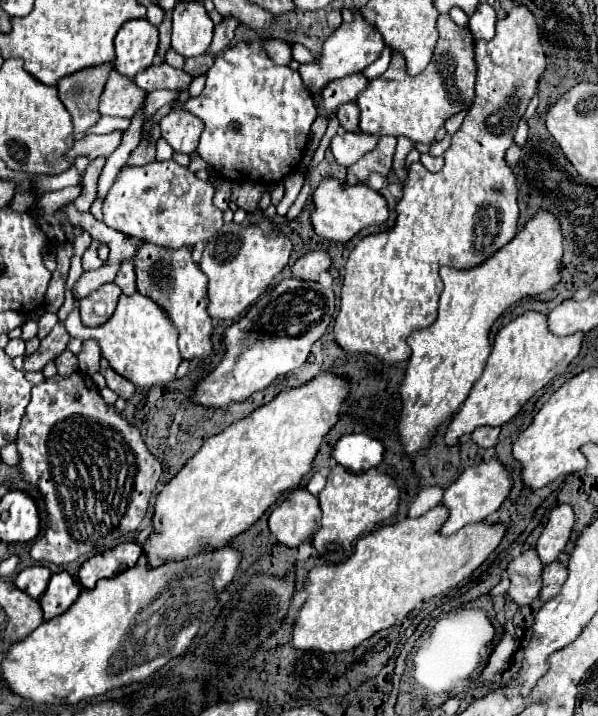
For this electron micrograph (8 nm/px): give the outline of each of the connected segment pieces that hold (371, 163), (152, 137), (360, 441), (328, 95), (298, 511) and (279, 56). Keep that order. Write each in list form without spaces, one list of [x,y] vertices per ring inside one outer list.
[[[380,137],[376,149],[372,149],[352,167],[348,167],[348,173],[354,173],[360,183],[364,183],[372,171],[378,171],[380,175],[388,175],[392,171],[394,153],[396,153],[396,137]]]
[[[154,123],[150,133],[146,137],[142,137],[138,147],[130,153],[130,157],[126,161],[126,167],[142,167],[142,165],[148,165],[150,161],[154,161],[158,139],[160,139],[160,125]]]
[[[364,433],[358,435],[344,435],[332,451],[332,457],[352,473],[364,473],[384,459],[384,443],[368,437]]]
[[[352,73],[348,77],[330,81],[330,85],[326,85],[322,89],[324,103],[322,103],[320,111],[330,117],[338,109],[338,105],[342,105],[346,101],[356,101],[358,93],[364,91],[368,87],[368,83],[370,83],[370,79],[364,73]]]
[[[296,489],[270,513],[268,527],[280,545],[298,547],[318,531],[320,517],[318,497],[306,489]]]
[[[262,39],[262,41],[264,41],[264,49],[268,49],[270,57],[278,65],[288,65],[292,61],[292,49],[288,43],[284,43],[280,39]]]

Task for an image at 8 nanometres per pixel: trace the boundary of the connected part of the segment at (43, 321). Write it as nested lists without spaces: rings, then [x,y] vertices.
[[[44,313],[40,319],[38,319],[38,337],[40,339],[44,339],[50,331],[52,331],[52,327],[58,323],[58,317],[56,317],[56,313]]]

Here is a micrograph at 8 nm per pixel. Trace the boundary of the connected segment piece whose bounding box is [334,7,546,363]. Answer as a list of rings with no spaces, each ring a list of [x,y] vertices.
[[[514,7],[502,21],[496,23],[496,35],[492,41],[478,41],[476,43],[476,63],[478,63],[478,79],[476,79],[476,97],[474,103],[468,111],[468,115],[464,117],[462,127],[452,135],[452,145],[450,149],[444,153],[444,167],[438,173],[430,173],[426,167],[422,167],[422,163],[412,163],[408,167],[408,175],[402,187],[402,199],[396,205],[396,223],[382,231],[382,233],[372,233],[366,235],[350,253],[346,265],[344,265],[344,283],[342,283],[342,301],[340,301],[340,311],[334,323],[334,339],[340,347],[344,347],[350,353],[372,353],[376,357],[380,357],[386,363],[398,363],[410,357],[410,347],[406,347],[406,337],[418,329],[418,327],[428,327],[432,325],[432,321],[436,319],[436,311],[438,311],[438,297],[440,297],[440,265],[452,265],[458,269],[470,269],[480,265],[482,261],[486,261],[488,257],[492,257],[492,253],[496,253],[500,247],[504,247],[514,235],[516,235],[516,225],[518,225],[518,183],[516,183],[516,175],[512,171],[512,167],[506,163],[504,155],[508,151],[508,147],[514,143],[514,133],[516,133],[516,125],[520,121],[520,117],[524,115],[528,101],[532,99],[532,95],[536,93],[536,85],[538,79],[542,75],[542,71],[546,69],[546,55],[540,47],[540,37],[538,37],[538,25],[534,21],[534,15],[526,9],[526,7]]]

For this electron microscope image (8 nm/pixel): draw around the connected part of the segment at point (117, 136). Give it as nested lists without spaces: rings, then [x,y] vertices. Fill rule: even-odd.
[[[114,131],[108,135],[86,135],[82,139],[76,139],[64,157],[72,163],[80,155],[86,155],[90,161],[96,157],[108,157],[120,145],[120,139],[122,139],[120,131]]]

